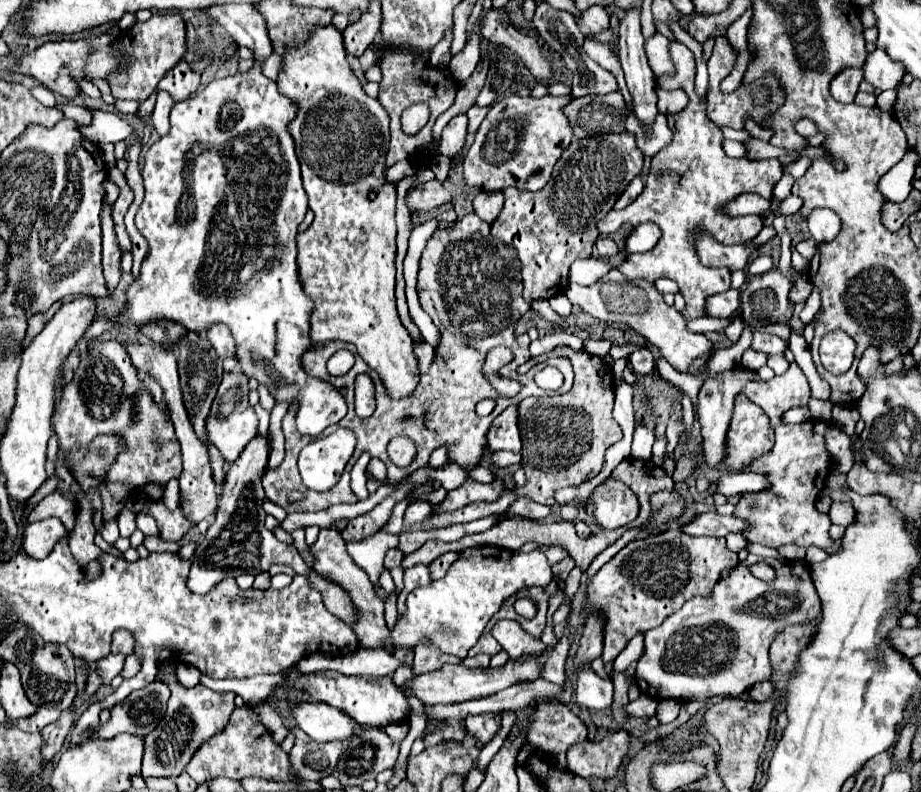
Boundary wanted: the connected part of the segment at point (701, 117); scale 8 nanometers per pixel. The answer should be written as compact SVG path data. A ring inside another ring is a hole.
M678 40L670 42L670 56L676 72L672 76L656 78L656 88L662 90L684 90L690 98L688 106L676 114L668 114L668 126L674 132L672 144L660 150L652 158L650 176L642 194L628 208L612 209L597 223L600 234L609 235L618 230L623 223L636 227L645 221L656 222L662 230L662 238L654 250L628 256L620 264L620 272L628 280L654 280L660 276L672 278L678 284L679 292L685 299L685 307L681 311L683 318L702 316L704 298L716 292L726 292L730 288L730 270L726 268L706 268L702 266L696 248L688 236L688 232L710 232L712 238L720 244L742 244L754 238L762 230L760 216L738 216L728 218L718 212L718 208L730 198L756 192L764 198L772 198L772 188L780 180L782 164L774 158L770 160L746 160L746 158L730 158L722 150L722 132L712 120L706 116L706 104L702 104L694 92L694 54ZM664 172L664 176L660 176Z

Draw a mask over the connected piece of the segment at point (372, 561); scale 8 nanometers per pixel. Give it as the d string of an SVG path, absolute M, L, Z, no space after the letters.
M378 530L376 534L372 534L360 542L346 542L348 554L352 556L352 560L356 564L360 564L364 568L364 572L368 572L368 576L376 588L376 594L380 594L380 600L384 600L384 602L388 600L388 592L384 592L384 588L378 582L380 574L384 570L382 558L388 548L396 548L396 546L398 546L398 536L386 534L384 530Z

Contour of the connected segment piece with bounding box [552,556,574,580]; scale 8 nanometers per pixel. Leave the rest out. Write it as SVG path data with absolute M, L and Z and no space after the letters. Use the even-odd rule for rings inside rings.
M568 556L568 558L564 558L558 566L552 566L552 572L554 572L554 576L556 578L568 578L568 574L570 574L570 570L574 568L574 560Z

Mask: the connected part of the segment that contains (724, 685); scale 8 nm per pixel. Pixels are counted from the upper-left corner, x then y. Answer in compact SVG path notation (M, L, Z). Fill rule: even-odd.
M748 554L746 562L738 564L736 568L730 570L730 574L726 578L722 578L712 596L710 598L692 598L688 600L678 612L674 612L670 618L664 620L662 626L658 628L652 628L644 634L644 642L646 642L646 650L644 650L644 656L638 660L638 668L636 668L636 678L638 678L638 688L642 690L642 694L648 694L650 698L654 700L666 700L666 698L672 698L672 700L680 700L680 702L690 702L690 700L708 700L708 698L718 698L718 696L740 696L744 692L748 692L748 688L752 688L754 684L758 682L764 682L770 678L772 674L772 664L770 664L770 644L774 642L774 638L786 628L786 626L794 626L794 624L808 624L808 622L814 622L816 618L820 616L820 600L816 596L816 588L812 584L812 578L810 578L810 566L804 564L804 562L780 562L778 558L760 558L756 554ZM754 562L768 562L770 566L774 566L776 570L776 580L770 582L770 584L764 584L764 580L758 580L750 574L750 564ZM722 594L750 594L748 598L736 598L736 600L722 600Z

